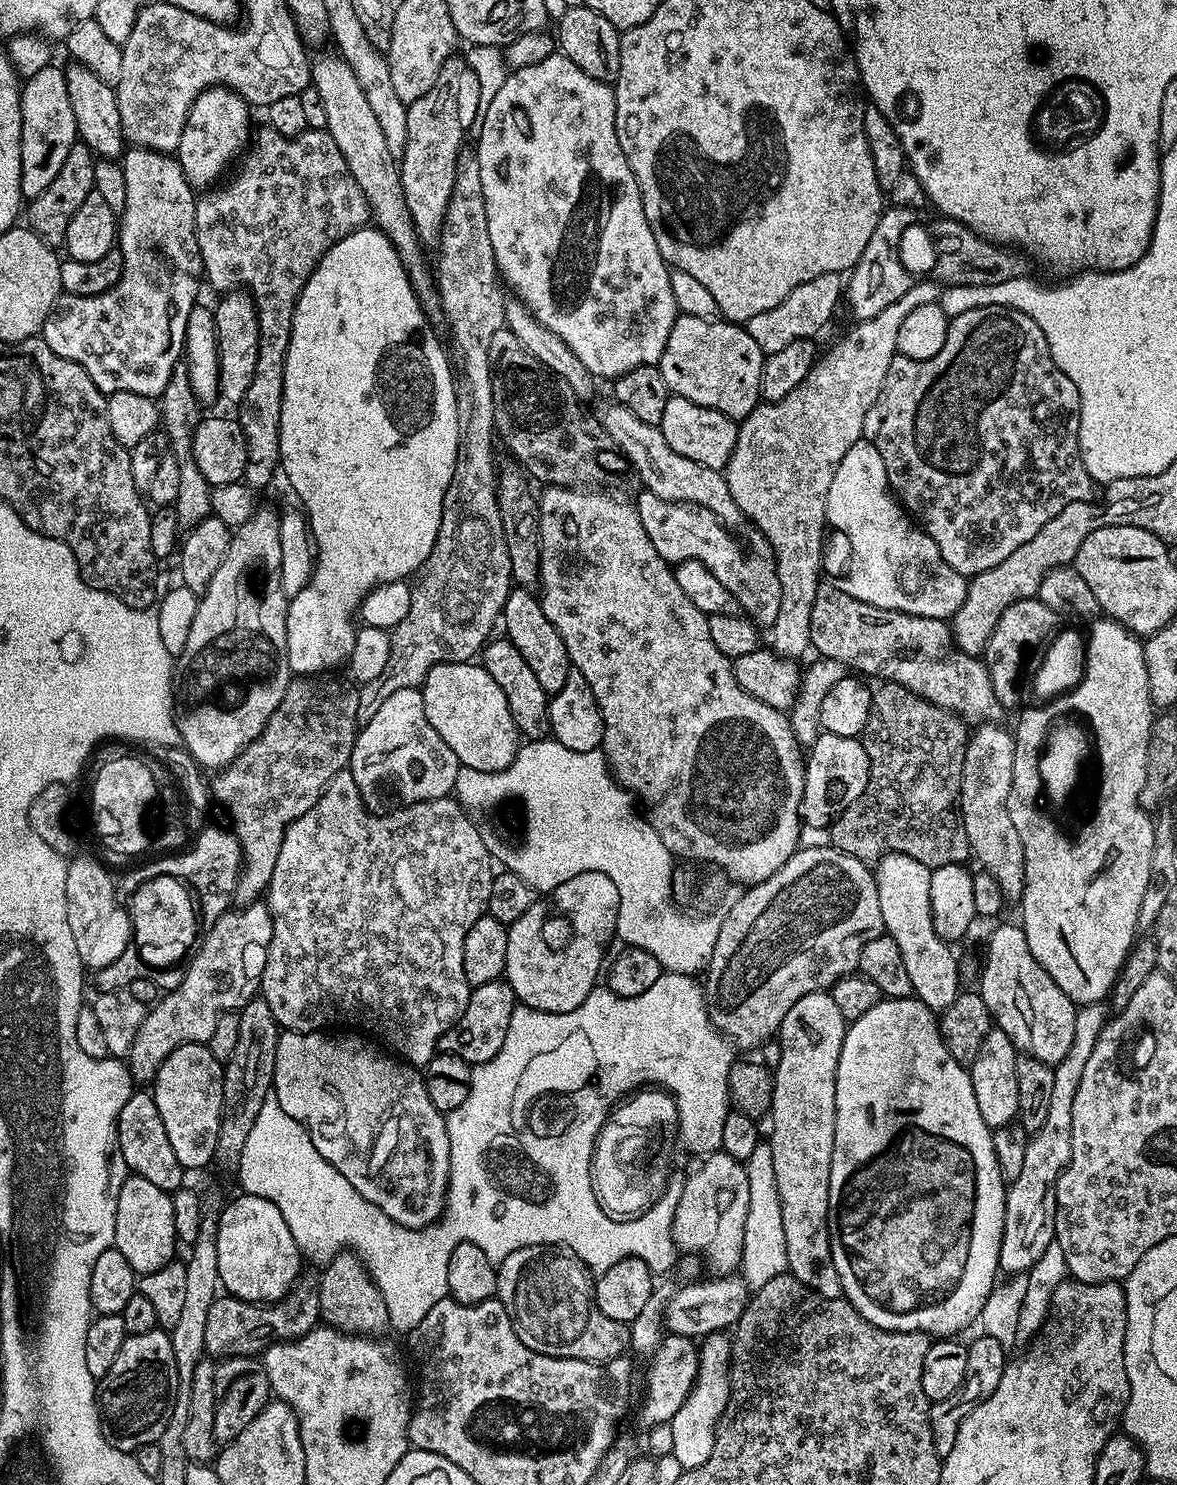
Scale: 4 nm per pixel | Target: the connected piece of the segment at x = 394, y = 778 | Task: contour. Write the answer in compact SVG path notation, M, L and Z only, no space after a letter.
M403 688L394 690L394 694L374 710L374 718L363 721L356 733L350 771L364 804L373 812L383 814L393 808L408 808L418 802L452 796L461 767L454 750L450 750L438 730L430 726L423 691Z

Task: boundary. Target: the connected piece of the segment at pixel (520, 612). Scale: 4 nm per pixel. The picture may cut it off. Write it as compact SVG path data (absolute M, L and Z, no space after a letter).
M513 587L504 603L502 628L503 624L503 635L514 646L518 646L522 658L526 658L526 663L530 666L530 671L537 676L538 686L542 686L542 690L549 694L562 690L562 682L566 682L573 666L566 654L566 642L562 642L562 634L558 634L554 622L546 618L539 595L527 588Z

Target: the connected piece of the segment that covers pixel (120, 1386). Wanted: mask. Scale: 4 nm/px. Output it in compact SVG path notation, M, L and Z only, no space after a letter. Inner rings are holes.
M167 1331L125 1336L118 1359L98 1384L98 1407L104 1436L123 1452L135 1453L137 1448L159 1441L166 1422L174 1414L178 1394L178 1366L174 1358L172 1337Z

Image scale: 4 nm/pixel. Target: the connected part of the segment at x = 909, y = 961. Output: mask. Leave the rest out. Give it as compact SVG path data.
M885 852L874 864L878 886L878 906L882 906L882 922L887 936L894 938L902 953L912 987L912 996L939 1014L960 995L960 968L956 965L953 945L934 930L930 914L930 878L932 869L901 852Z

